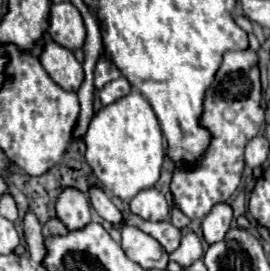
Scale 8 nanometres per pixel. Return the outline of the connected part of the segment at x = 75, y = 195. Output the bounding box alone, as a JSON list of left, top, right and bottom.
[56,189,90,231]

